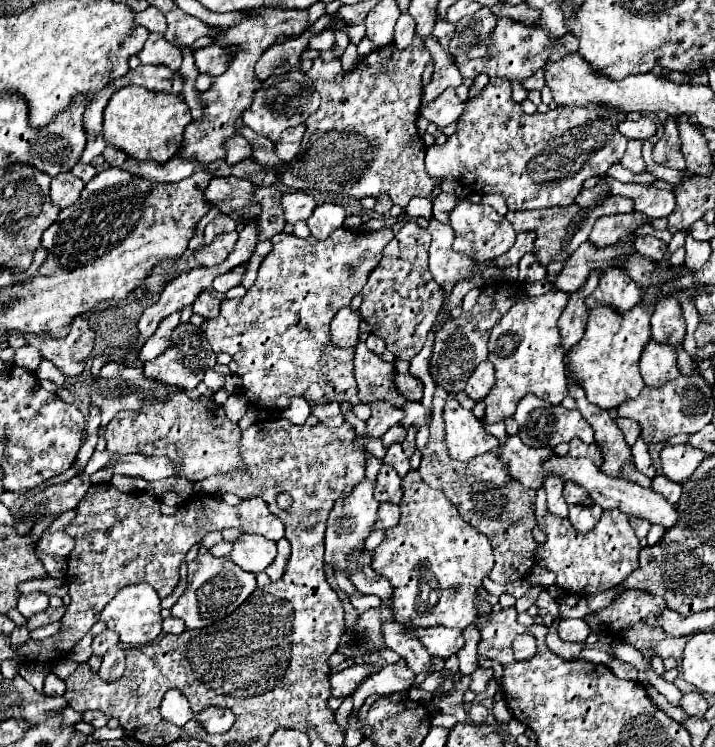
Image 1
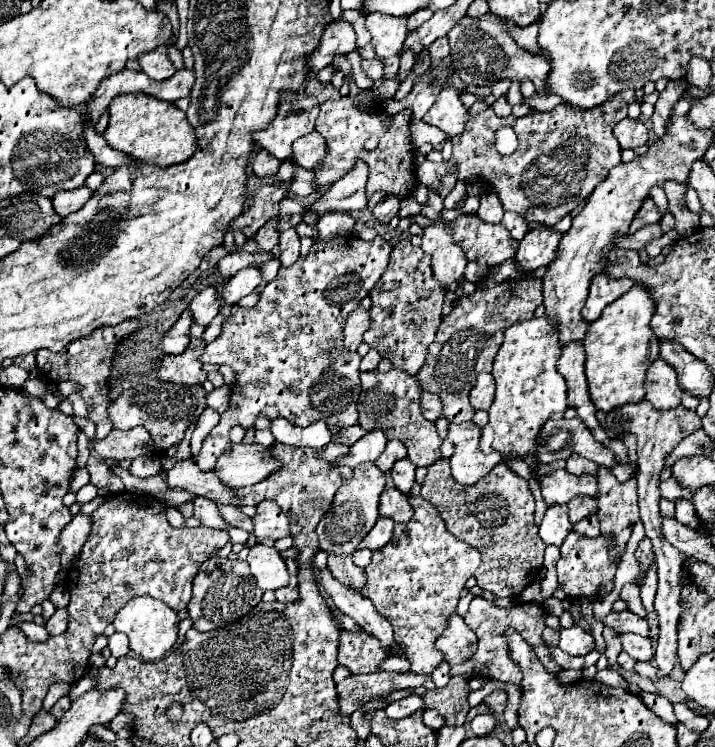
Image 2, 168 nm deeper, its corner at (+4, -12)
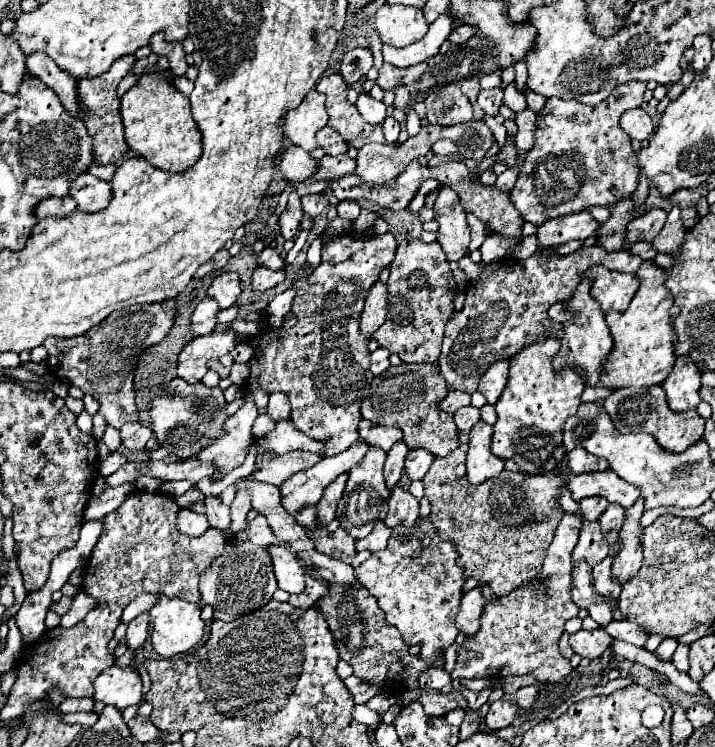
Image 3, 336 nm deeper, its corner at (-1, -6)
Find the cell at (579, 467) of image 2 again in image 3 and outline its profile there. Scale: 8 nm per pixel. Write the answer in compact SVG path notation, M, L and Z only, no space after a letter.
M574 448L572 452L568 452L568 466L572 474L586 474L586 472L606 470L608 462L584 452L582 448Z

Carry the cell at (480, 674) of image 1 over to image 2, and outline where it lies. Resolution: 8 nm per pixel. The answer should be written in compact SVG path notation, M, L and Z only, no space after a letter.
M495 690L495 692L491 692L491 694L483 700L483 704L487 704L487 708L489 708L493 714L503 714L505 702L507 702L507 692L505 692L505 690Z

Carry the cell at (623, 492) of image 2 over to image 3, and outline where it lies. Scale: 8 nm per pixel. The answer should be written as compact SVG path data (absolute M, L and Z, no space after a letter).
M636 500L632 508L626 508L626 520L620 530L620 542L622 550L616 556L612 564L612 578L620 584L626 584L630 578L634 578L642 564L642 546L640 546L640 518L644 512L644 500Z

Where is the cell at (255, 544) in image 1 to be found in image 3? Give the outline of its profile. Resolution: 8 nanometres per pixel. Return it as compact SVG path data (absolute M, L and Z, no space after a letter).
M268 546L268 550L274 562L274 574L278 580L278 588L286 590L288 594L302 594L306 588L306 582L304 582L306 572L298 556L294 556L290 550L282 546Z

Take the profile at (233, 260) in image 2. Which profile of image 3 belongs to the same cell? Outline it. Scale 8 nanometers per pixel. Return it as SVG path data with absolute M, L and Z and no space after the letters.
M264 248L264 252L258 258L258 264L266 266L266 268L276 268L276 270L284 270L286 268L284 260L280 258L280 254L274 248Z

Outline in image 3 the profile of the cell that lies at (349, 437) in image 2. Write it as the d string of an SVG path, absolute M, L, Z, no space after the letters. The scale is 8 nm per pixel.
M362 420L360 426L358 426L358 434L360 434L360 440L370 444L370 446L380 446L384 448L386 452L390 450L390 446L394 446L398 440L404 440L404 434L400 428L388 428L388 426L378 426L374 422L368 422L368 420Z

